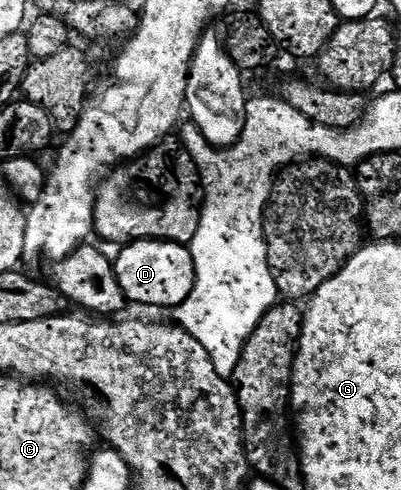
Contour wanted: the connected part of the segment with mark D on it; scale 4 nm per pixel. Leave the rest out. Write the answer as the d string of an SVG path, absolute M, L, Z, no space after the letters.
M134 241L113 261L113 270L123 287L126 298L137 305L154 305L157 309L172 310L181 305L195 287L195 265L188 245L174 241Z

